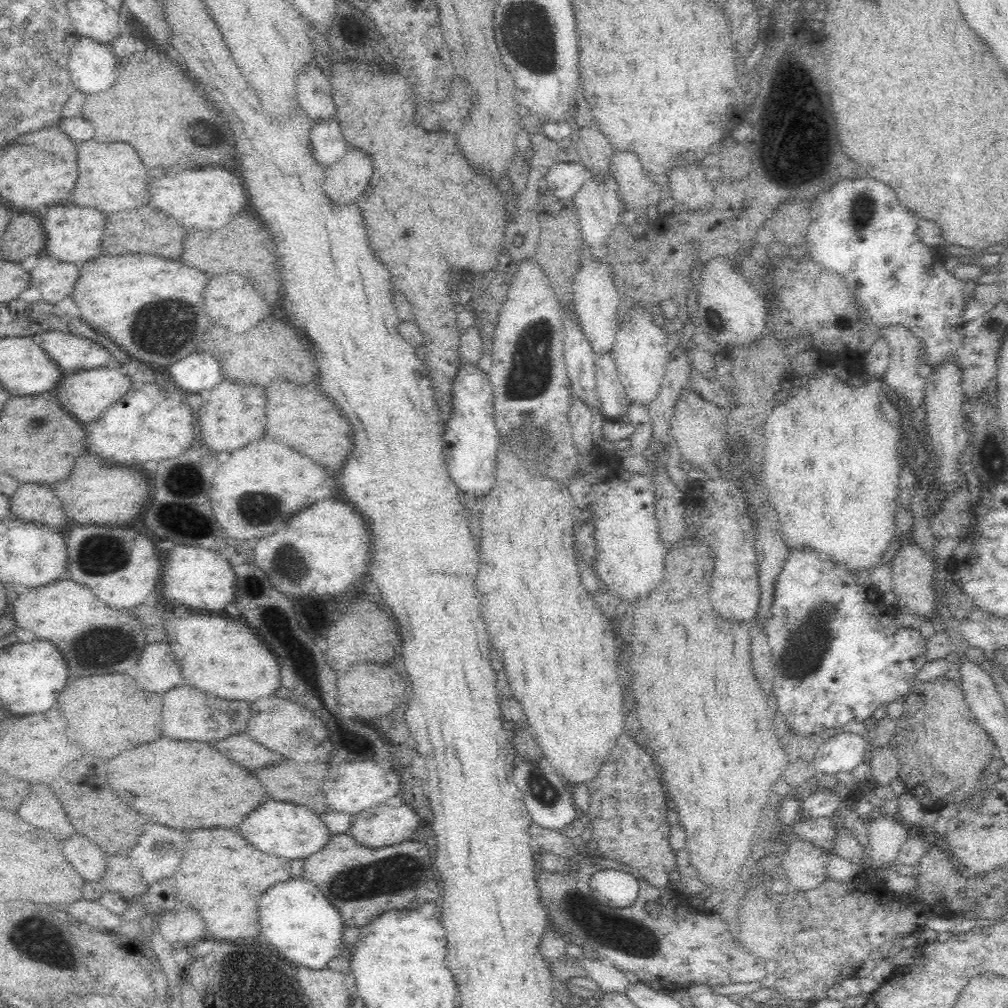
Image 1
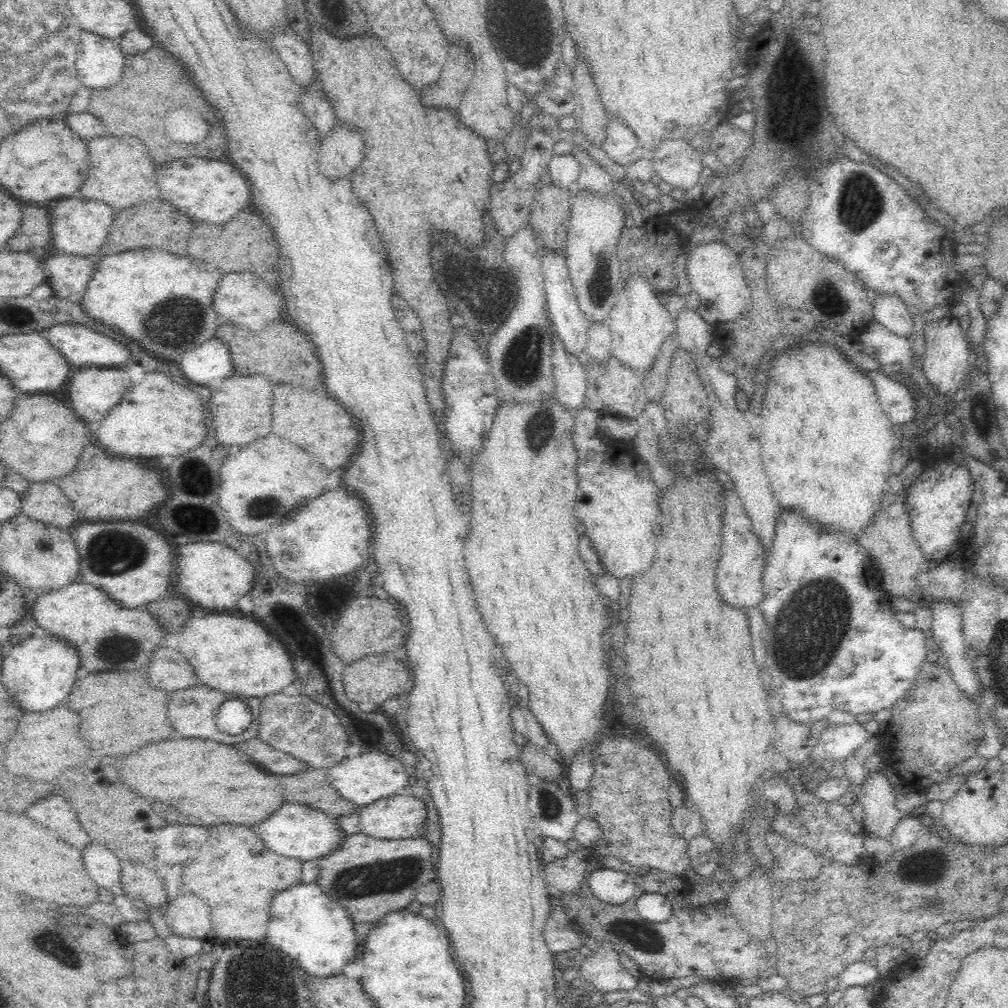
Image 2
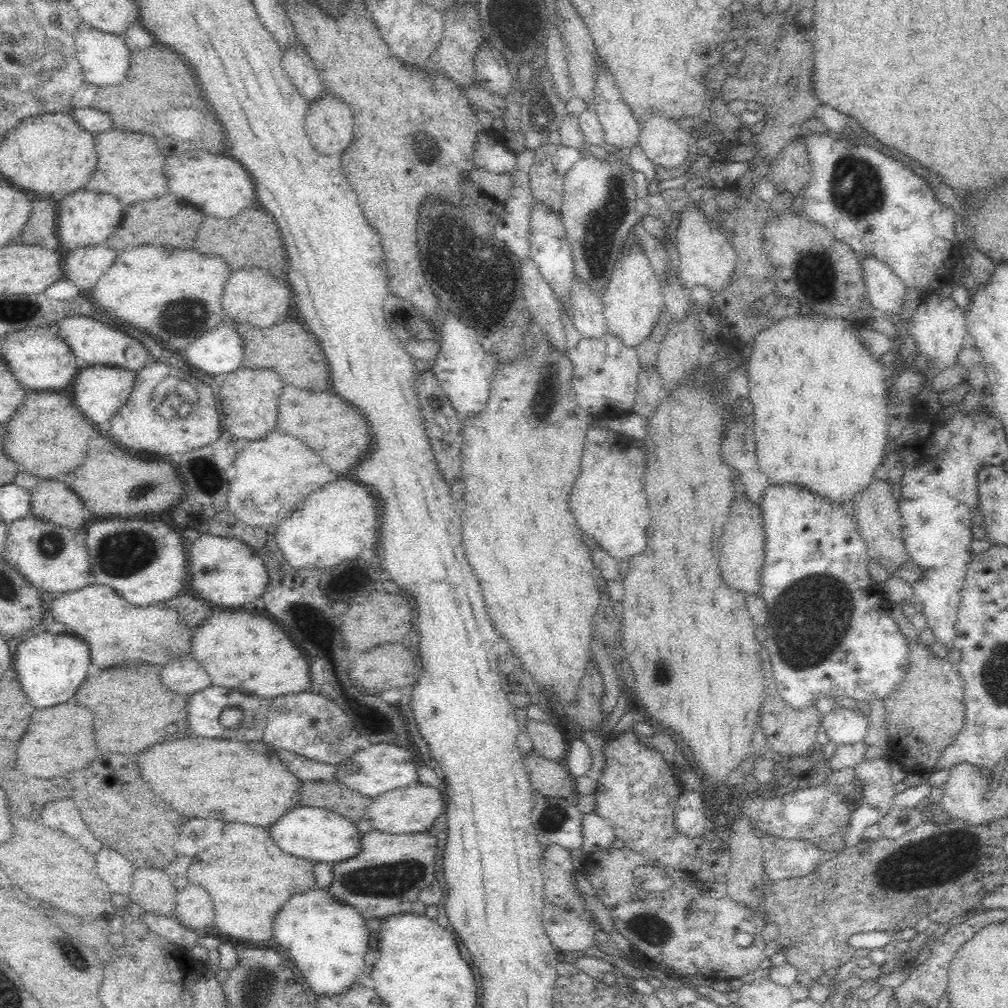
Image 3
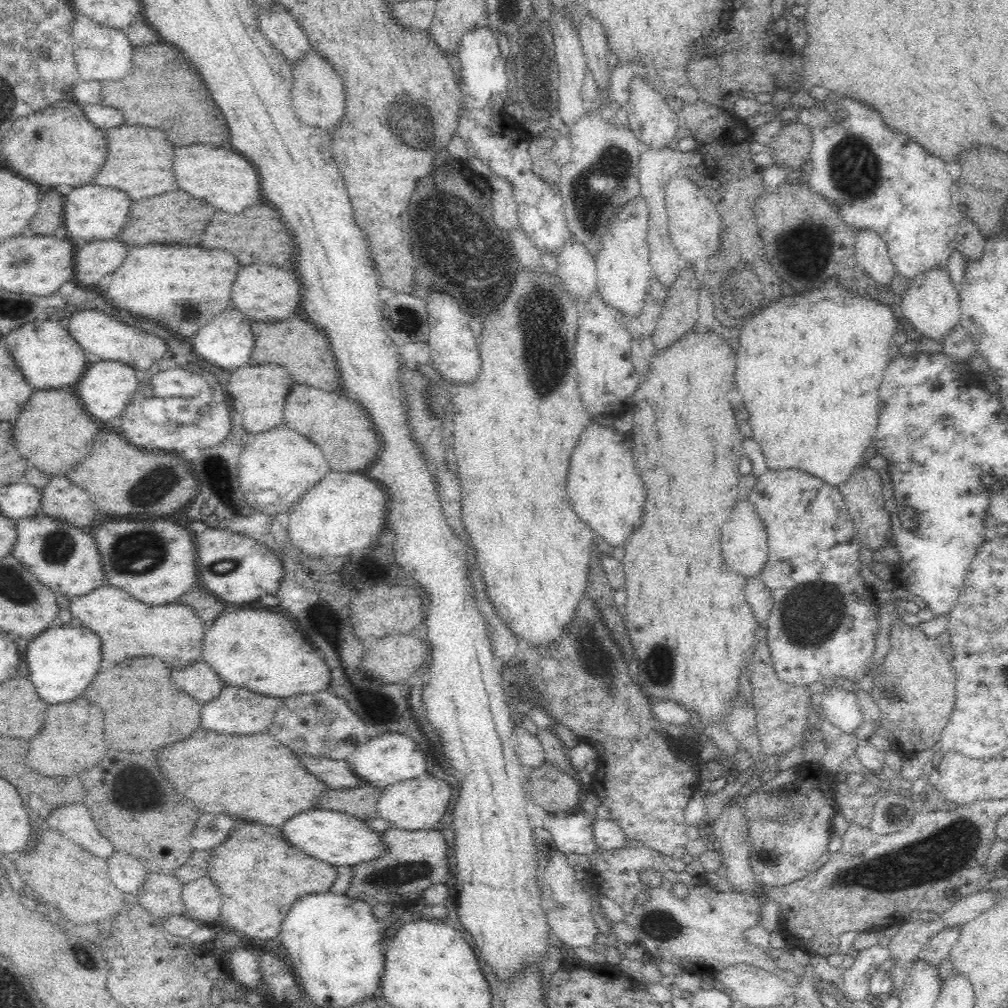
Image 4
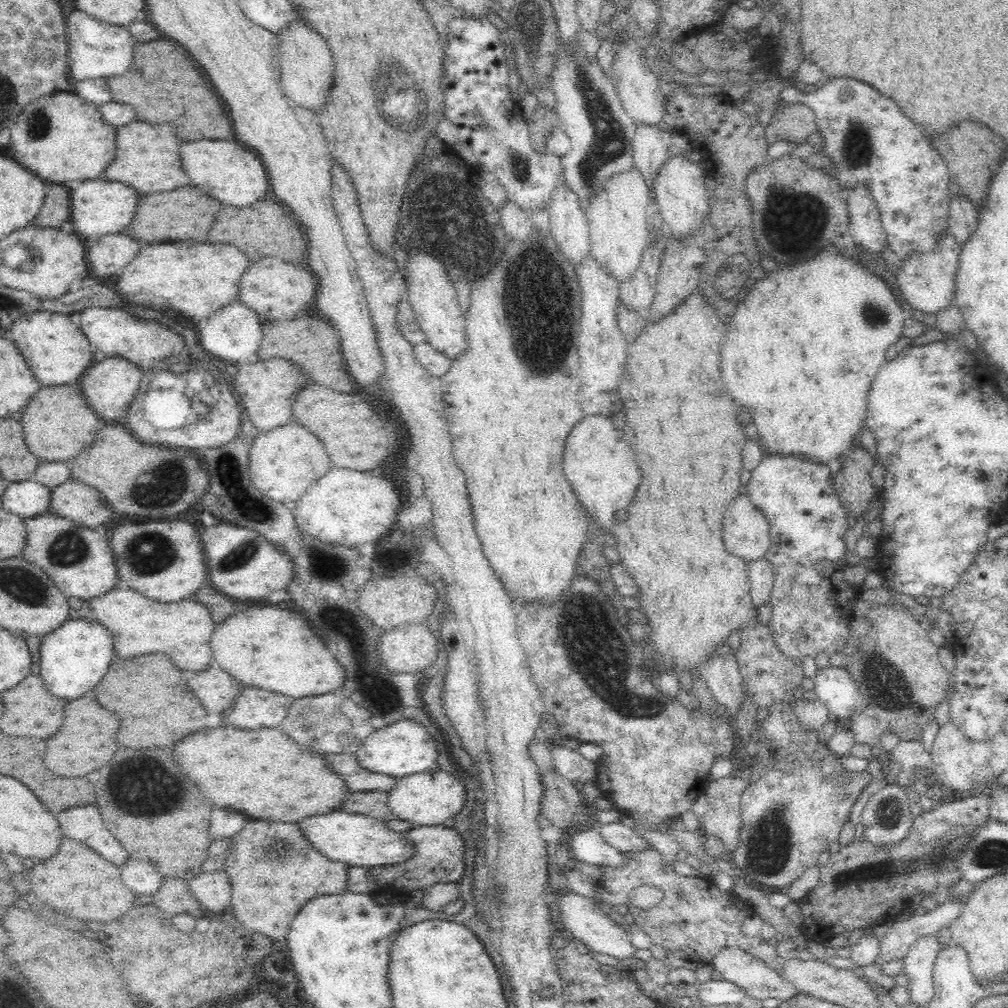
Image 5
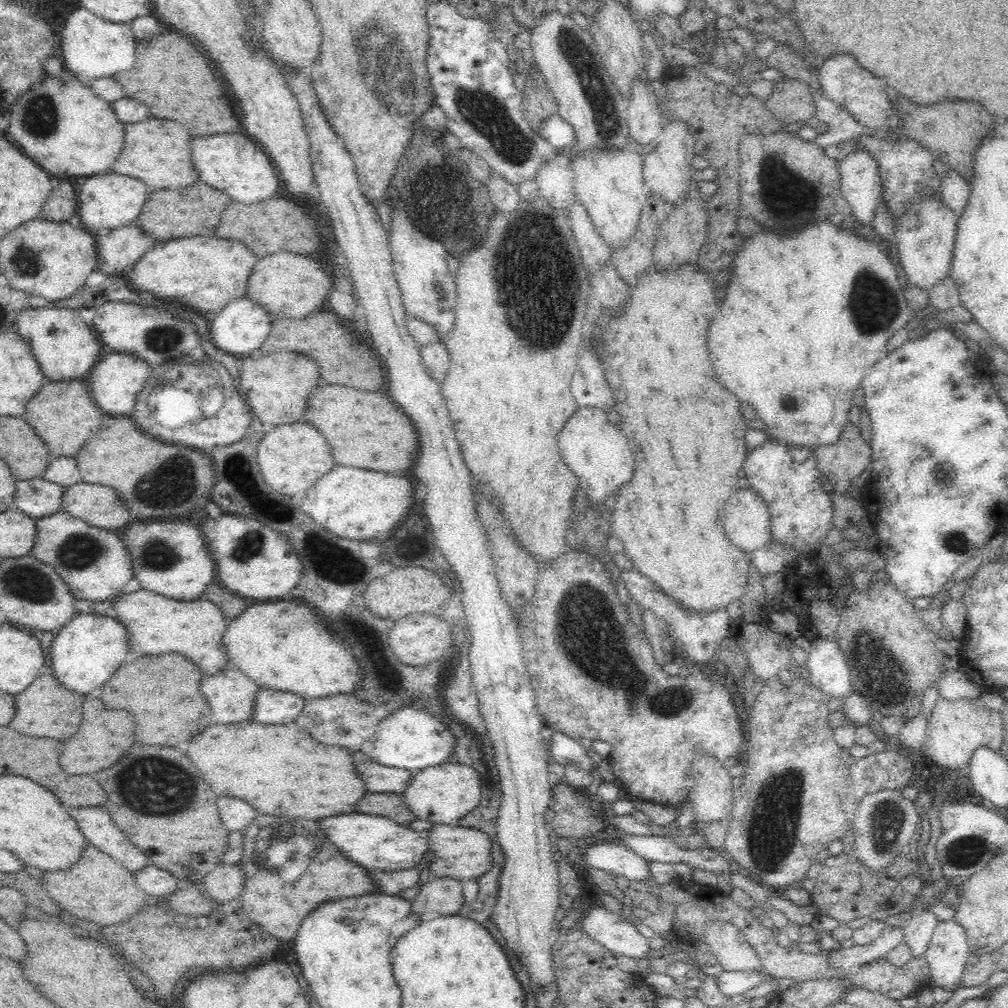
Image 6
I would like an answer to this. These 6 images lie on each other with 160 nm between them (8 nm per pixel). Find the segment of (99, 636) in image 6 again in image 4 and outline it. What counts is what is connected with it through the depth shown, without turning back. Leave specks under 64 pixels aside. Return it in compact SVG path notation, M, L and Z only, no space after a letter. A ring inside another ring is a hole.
M54 624L49 629L28 639L25 648L28 677L46 704L60 704L78 698L94 680L102 654L100 639L84 626Z

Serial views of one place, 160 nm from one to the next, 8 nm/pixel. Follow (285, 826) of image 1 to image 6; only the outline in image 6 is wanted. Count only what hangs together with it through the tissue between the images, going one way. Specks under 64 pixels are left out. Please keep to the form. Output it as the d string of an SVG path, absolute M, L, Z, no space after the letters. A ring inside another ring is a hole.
M352 812L342 816L328 816L317 822L318 828L342 852L342 856L346 856L365 869L404 870L416 866L428 853L425 831L417 832L406 825L396 824L386 817Z

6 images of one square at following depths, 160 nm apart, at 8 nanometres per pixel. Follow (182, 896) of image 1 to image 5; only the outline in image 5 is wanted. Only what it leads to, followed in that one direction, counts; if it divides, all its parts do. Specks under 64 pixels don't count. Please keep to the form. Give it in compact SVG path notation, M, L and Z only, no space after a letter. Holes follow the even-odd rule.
M250 820L238 834L235 834L236 838L230 838L236 846L240 846L240 850L234 850L230 854L225 853L224 860L228 864L222 862L222 870L226 875L230 876L230 882L232 882L232 898L230 898L229 904L229 908L232 908L232 914L242 923L242 927L246 926L246 930L260 932L260 934L270 936L270 938L286 936L288 930L290 930L290 922L294 920L296 912L310 898L320 896L320 894L344 893L346 891L348 868L350 868L349 864L326 860L320 852L316 852L312 848L312 844L308 844L308 839L304 842L302 832L298 830L296 824L286 824L286 832L290 834L290 848L294 848L296 854L290 856L290 852L288 852L282 858L272 858L275 853L268 852L266 844L272 842L272 840L276 840L276 842L282 840L276 832L270 832L270 830L276 830L276 828L280 830L280 824L270 824L270 822L262 822L262 820Z

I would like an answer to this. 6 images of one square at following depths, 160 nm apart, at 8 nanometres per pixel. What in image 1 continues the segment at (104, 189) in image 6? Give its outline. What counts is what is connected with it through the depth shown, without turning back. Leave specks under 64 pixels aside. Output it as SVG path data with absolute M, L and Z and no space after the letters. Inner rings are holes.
M52 206L46 214L40 216L42 228L46 234L43 255L58 261L81 265L94 258L100 252L102 234L104 234L104 214L96 208L80 208L80 206Z

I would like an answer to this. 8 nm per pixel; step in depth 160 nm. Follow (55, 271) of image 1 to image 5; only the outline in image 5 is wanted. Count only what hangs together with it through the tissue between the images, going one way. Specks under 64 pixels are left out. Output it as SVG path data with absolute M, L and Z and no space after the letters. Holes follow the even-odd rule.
M126 232L101 236L90 247L85 248L88 276L118 275L118 268L124 268L138 250L138 242L134 242Z

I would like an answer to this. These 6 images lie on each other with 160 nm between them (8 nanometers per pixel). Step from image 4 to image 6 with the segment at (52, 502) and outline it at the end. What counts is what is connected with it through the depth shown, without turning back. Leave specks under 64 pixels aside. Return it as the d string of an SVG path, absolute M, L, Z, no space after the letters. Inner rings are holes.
M82 480L64 487L60 508L96 528L115 530L130 522L130 512L114 489Z

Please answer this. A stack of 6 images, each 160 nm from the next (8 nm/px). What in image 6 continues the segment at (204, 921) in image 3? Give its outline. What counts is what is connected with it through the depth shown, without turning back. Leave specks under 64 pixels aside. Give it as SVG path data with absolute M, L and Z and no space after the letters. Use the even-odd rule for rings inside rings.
M238 864L216 865L199 883L216 904L238 899L244 888L244 871Z

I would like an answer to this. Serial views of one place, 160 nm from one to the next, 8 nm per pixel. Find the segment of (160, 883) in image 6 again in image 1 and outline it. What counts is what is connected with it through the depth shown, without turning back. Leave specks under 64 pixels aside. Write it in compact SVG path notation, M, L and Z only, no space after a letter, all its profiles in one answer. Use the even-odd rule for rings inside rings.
M74 834L62 840L62 852L64 852L64 858L76 868L76 872L84 881L96 881L104 876L106 855L96 844L88 842L86 838Z

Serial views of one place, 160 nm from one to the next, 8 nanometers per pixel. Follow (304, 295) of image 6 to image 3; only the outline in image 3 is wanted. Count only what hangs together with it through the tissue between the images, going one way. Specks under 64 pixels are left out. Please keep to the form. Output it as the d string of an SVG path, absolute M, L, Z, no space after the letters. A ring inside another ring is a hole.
M242 268L230 274L222 294L222 308L226 316L232 318L234 322L250 322L258 328L266 328L276 324L278 320L285 320L290 306L290 294L292 292L286 282L278 282L276 278L264 274L264 270Z

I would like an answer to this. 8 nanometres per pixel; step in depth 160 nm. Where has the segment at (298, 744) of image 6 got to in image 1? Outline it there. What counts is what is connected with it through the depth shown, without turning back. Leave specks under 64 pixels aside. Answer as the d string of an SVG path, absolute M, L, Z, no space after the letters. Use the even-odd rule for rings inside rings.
M160 738L150 744L142 744L138 748L126 750L108 762L108 782L124 802L134 804L136 810L144 814L156 814L154 820L164 818L164 824L170 828L234 828L240 824L252 810L260 806L264 800L264 792L260 782L250 776L250 772L236 762L228 760L224 754L214 750L208 744L190 742L190 740L170 740Z

